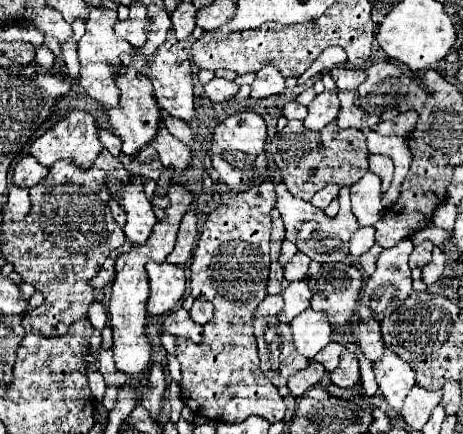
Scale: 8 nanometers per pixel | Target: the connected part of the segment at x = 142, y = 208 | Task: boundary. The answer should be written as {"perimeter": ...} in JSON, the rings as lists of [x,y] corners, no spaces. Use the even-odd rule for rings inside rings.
{"perimeter":[[[130,178],[130,184],[124,186],[120,186],[116,180],[108,180],[108,186],[118,186],[118,188],[110,188],[110,192],[112,196],[120,196],[120,204],[126,210],[128,220],[124,232],[128,236],[128,242],[144,244],[150,238],[158,218],[152,212],[150,200],[146,198],[142,184],[136,178]]]}

